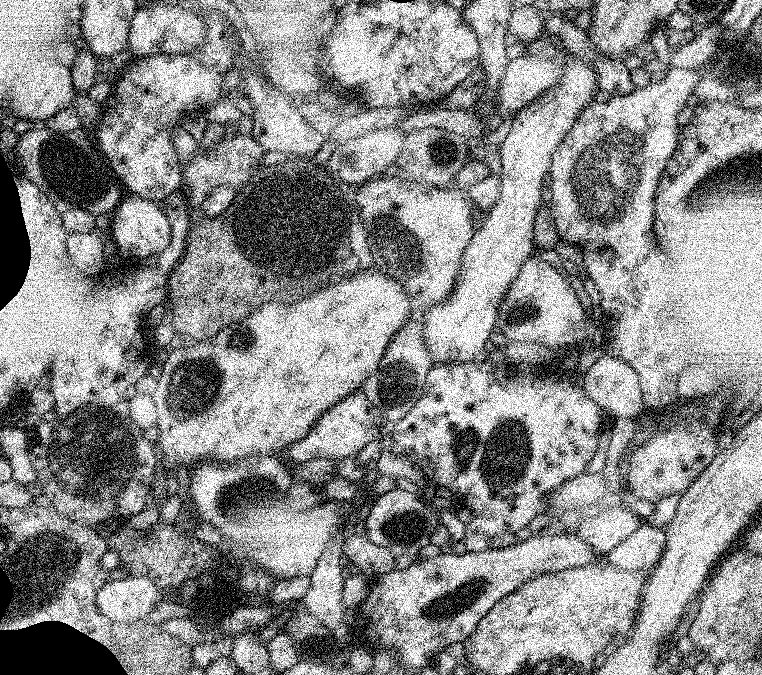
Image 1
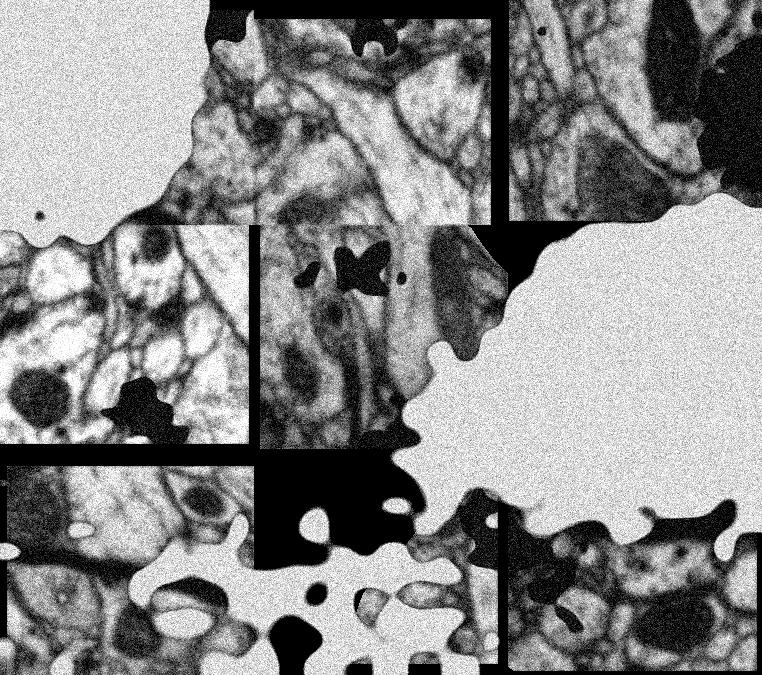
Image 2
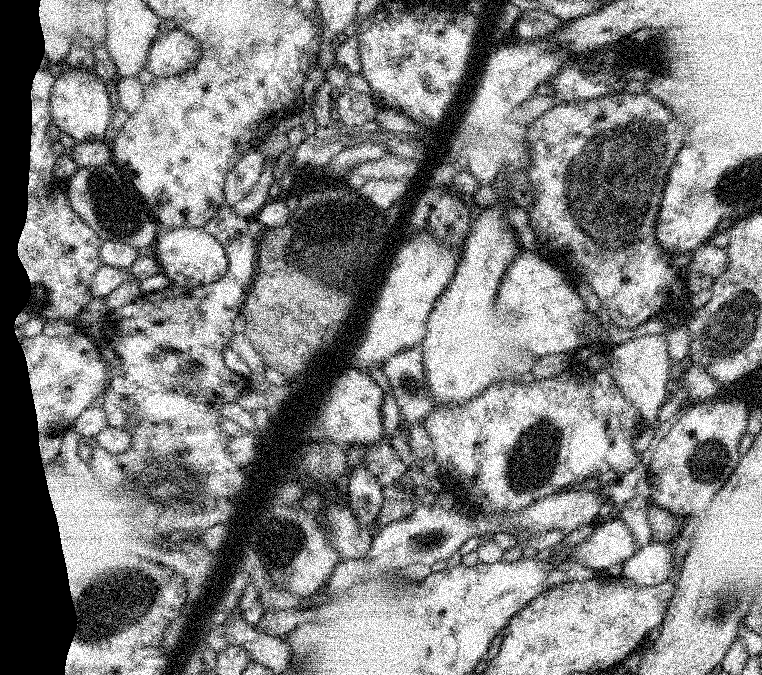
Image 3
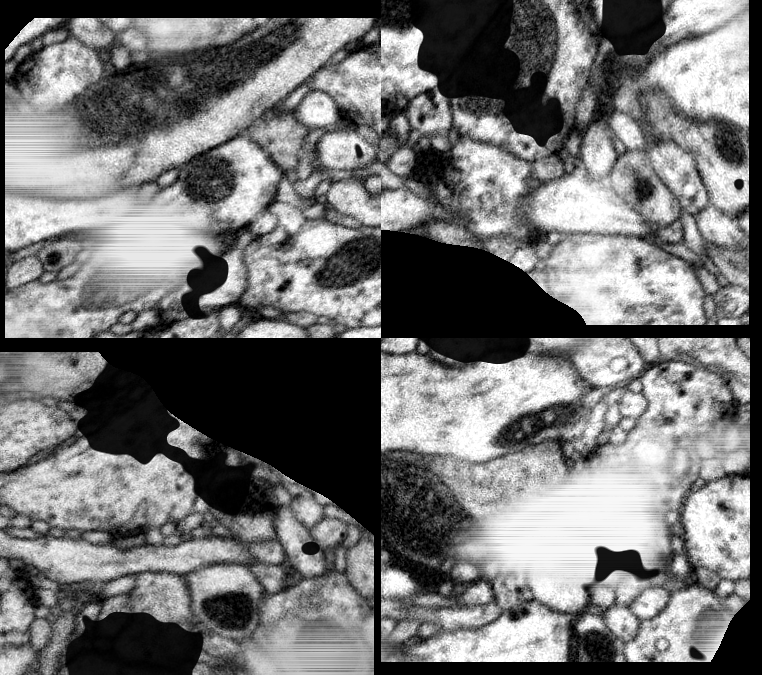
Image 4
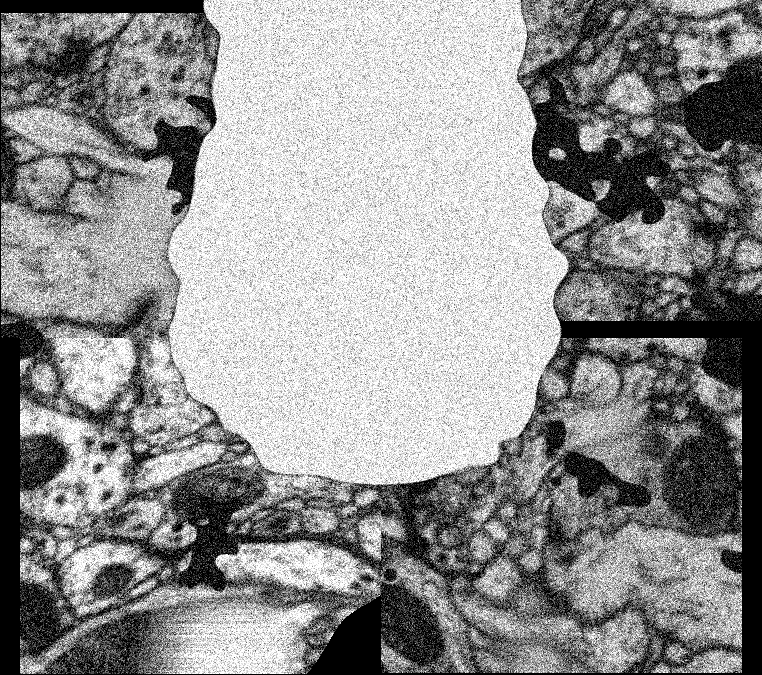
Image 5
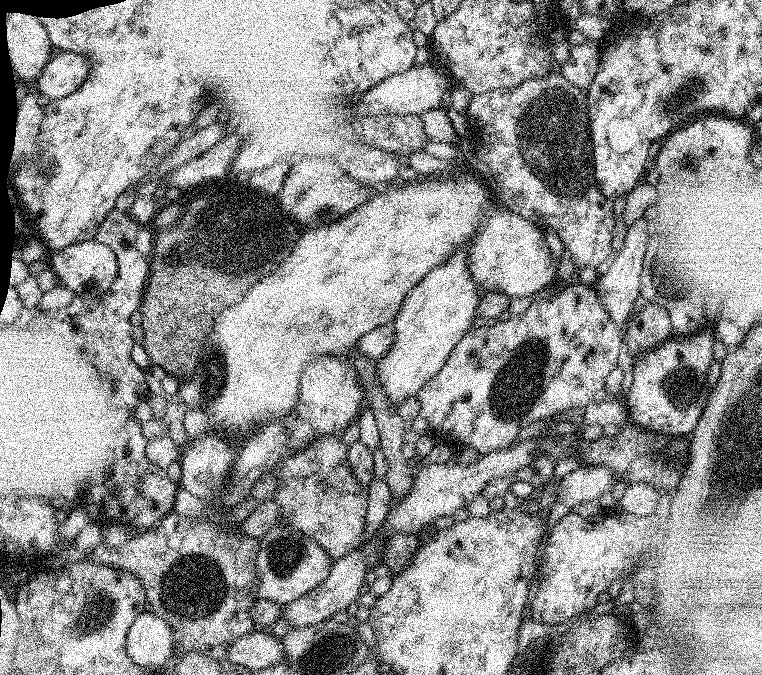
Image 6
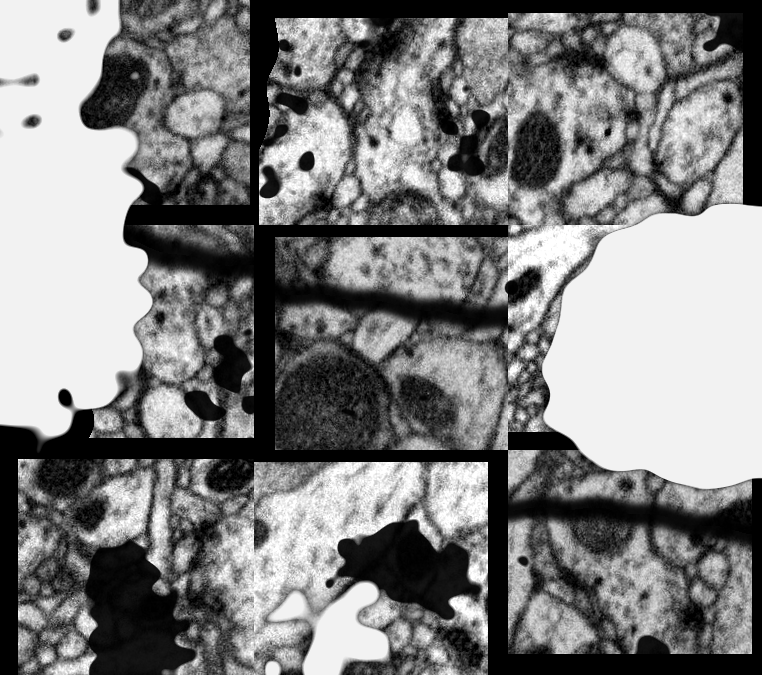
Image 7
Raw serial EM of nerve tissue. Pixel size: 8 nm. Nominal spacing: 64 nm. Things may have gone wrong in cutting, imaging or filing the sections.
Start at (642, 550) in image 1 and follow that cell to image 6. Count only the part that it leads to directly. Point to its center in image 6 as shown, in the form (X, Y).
(641, 498)

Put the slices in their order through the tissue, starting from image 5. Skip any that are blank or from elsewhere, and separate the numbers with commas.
5, 6, 4, 3, 2, 7, 1

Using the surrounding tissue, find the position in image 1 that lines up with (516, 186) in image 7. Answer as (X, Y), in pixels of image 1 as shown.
(480, 479)

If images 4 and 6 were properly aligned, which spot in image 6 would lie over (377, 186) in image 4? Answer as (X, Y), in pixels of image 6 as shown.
(546, 474)

